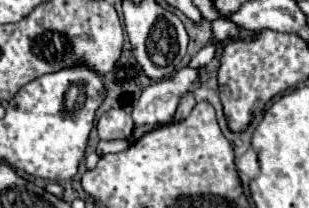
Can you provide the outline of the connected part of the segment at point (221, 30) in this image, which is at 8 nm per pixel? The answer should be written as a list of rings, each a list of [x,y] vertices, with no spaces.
[[[215,20],[215,22],[211,22],[211,24],[213,24],[215,42],[225,42],[225,40],[235,38],[235,36],[239,34],[237,24],[229,24],[229,20]]]

